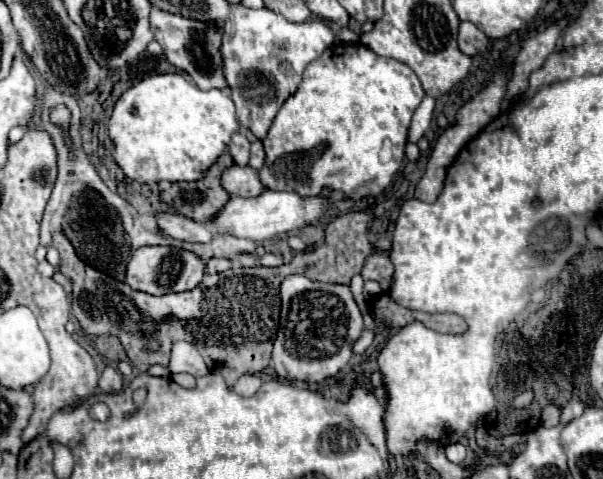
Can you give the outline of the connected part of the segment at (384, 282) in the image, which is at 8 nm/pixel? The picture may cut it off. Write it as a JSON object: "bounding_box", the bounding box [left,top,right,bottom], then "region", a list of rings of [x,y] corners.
{"bounding_box":[362,252,394,290],"region":[[[374,252],[364,262],[362,278],[364,280],[376,280],[376,282],[380,282],[380,286],[384,290],[388,290],[392,284],[392,272],[394,272],[394,266],[392,266],[390,258],[386,254]]]}

